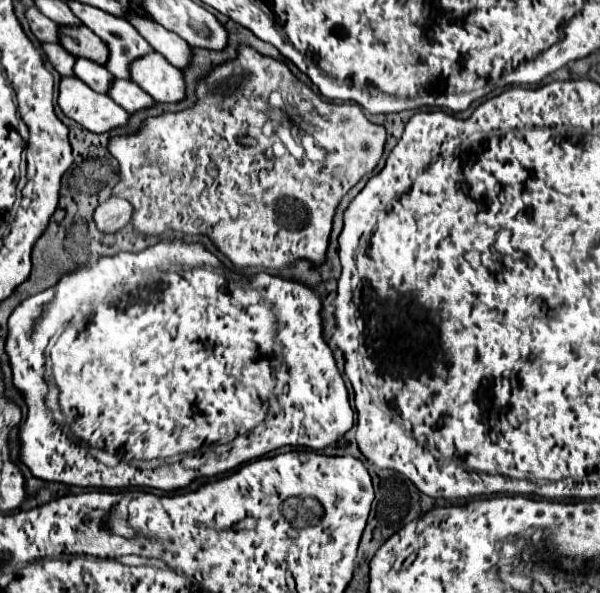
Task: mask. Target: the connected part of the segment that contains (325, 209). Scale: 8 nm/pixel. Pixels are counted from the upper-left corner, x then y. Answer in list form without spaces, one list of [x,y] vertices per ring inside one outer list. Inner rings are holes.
[[[239,45],[239,51],[237,51],[237,57],[235,59],[229,59],[221,65],[215,65],[205,77],[197,79],[197,85],[195,85],[195,105],[189,107],[189,109],[183,109],[183,111],[167,111],[167,113],[161,113],[157,117],[147,117],[145,121],[141,121],[141,127],[137,133],[129,133],[129,135],[115,135],[109,139],[109,153],[117,159],[119,163],[119,183],[113,187],[111,195],[113,197],[121,197],[121,199],[127,199],[131,205],[133,205],[133,227],[143,233],[143,235],[161,235],[163,231],[179,231],[179,233],[185,233],[185,235],[205,235],[211,239],[213,245],[217,245],[221,249],[221,253],[225,257],[231,259],[231,263],[237,267],[237,269],[245,269],[245,267],[261,267],[261,269],[287,269],[289,265],[305,259],[309,261],[311,265],[319,267],[325,263],[325,255],[327,255],[327,247],[329,247],[329,235],[331,235],[331,227],[333,227],[333,217],[335,217],[335,211],[341,203],[341,199],[347,195],[347,191],[359,183],[365,175],[369,175],[379,159],[383,157],[383,147],[385,147],[385,141],[387,141],[387,131],[383,125],[375,125],[371,123],[359,105],[349,105],[349,103],[333,103],[333,101],[323,101],[319,99],[319,95],[315,95],[303,81],[299,81],[291,69],[287,67],[285,61],[279,61],[279,59],[273,59],[273,57],[267,57],[267,55],[261,55],[259,51],[255,51],[253,47],[249,45]],[[265,95],[268,98],[278,98],[278,108],[280,111],[290,117],[293,123],[297,125],[300,130],[306,131],[314,136],[317,145],[321,147],[329,147],[327,151],[327,159],[323,163],[313,163],[309,159],[295,159],[291,157],[289,153],[283,155],[283,157],[275,157],[273,155],[273,137],[267,137],[263,135],[263,125],[265,125],[265,117],[263,117],[263,101],[265,101]],[[157,205],[161,205],[161,225],[157,225]]]

